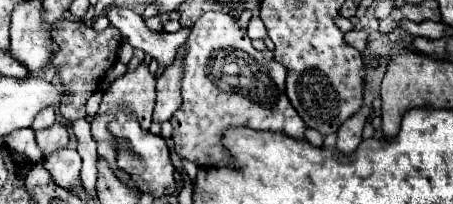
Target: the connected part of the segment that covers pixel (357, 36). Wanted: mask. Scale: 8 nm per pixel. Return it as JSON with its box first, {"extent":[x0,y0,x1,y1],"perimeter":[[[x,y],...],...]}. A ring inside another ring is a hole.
{"extent":[344,31,368,51],"perimeter":[[[348,31],[344,35],[344,41],[348,45],[356,47],[358,51],[362,51],[362,47],[366,47],[366,43],[368,43],[368,35],[366,35],[366,31]]]}

